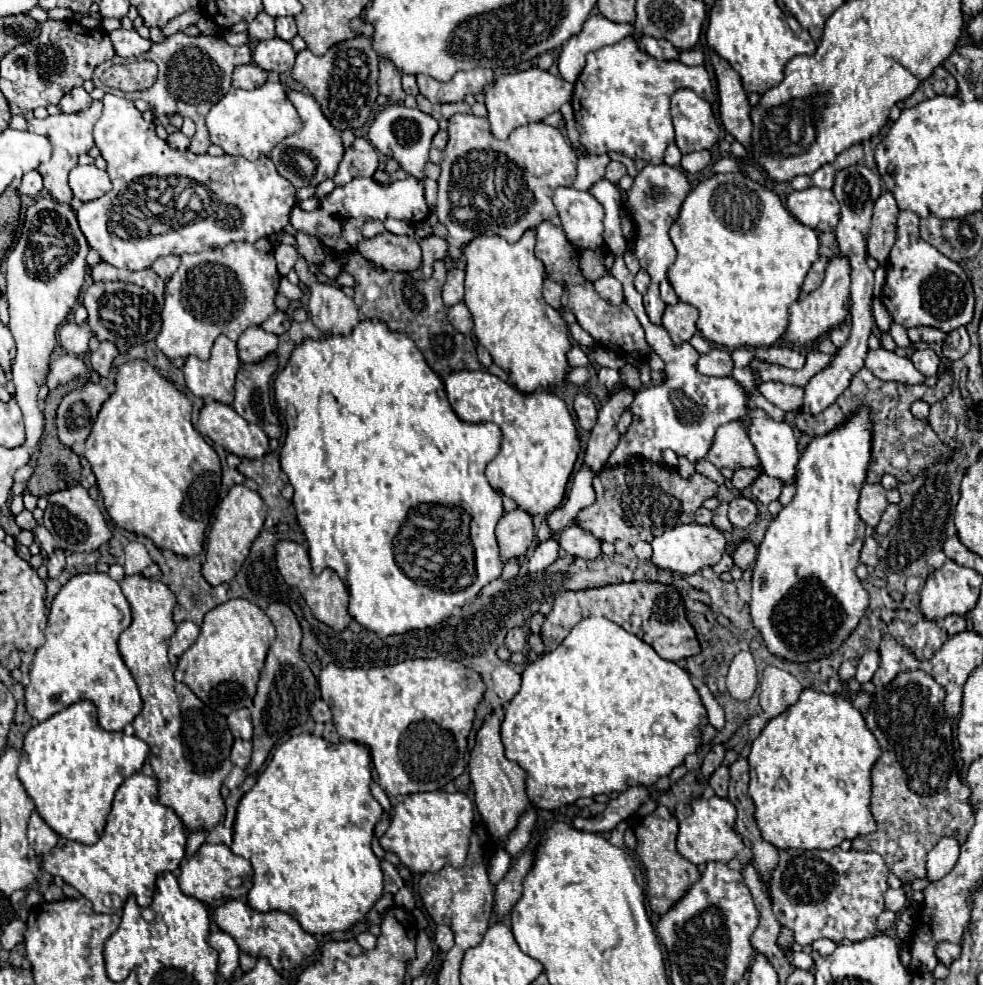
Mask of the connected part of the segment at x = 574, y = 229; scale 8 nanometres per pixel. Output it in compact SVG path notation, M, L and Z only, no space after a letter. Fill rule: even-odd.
M572 186L556 188L554 206L558 208L566 238L576 250L596 250L602 246L604 208L590 192L580 192Z

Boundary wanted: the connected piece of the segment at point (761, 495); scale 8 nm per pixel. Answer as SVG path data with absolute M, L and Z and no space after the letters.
M760 474L760 478L752 484L750 492L752 492L754 500L758 500L762 504L770 504L772 500L778 500L778 496L782 492L782 486L784 486L782 480L772 478L768 474Z

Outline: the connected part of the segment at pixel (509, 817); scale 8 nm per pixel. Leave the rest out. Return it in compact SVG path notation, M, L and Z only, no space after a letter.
M490 714L484 720L484 726L476 734L476 746L470 754L470 780L474 786L476 808L486 822L492 838L502 842L516 828L518 818L532 806L526 794L526 772L512 760L504 756L504 746L500 740L500 720L496 714Z

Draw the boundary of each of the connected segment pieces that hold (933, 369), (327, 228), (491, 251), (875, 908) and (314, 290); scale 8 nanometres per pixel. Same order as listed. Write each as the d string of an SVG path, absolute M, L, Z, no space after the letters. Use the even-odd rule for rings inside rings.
M916 350L910 360L914 362L914 366L924 374L924 376L936 376L938 372L938 364L940 364L940 356L934 350Z
M412 176L392 182L388 186L380 186L374 178L356 178L350 184L336 188L332 194L328 194L314 212L304 212L296 206L292 210L290 222L296 230L304 230L304 232L316 236L334 256L340 256L340 254L354 250L356 244L360 240L364 240L360 234L360 228L368 220L384 222L388 216L392 216L398 220L418 224L418 222L426 220L428 214L430 214L430 210L424 200L422 182L412 180Z
M528 230L516 244L508 244L500 236L478 236L464 246L464 304L474 318L474 336L522 394L564 386L570 372L566 354L572 348L564 318L542 296L544 264L534 256L534 242L536 234Z
M790 848L790 850L780 850L778 866L774 868L772 878L770 878L772 912L774 912L774 916L778 918L778 922L780 922L782 926L786 926L786 928L792 930L794 942L798 942L800 946L812 944L812 942L818 940L818 938L828 938L828 940L832 940L832 942L836 942L836 944L840 944L844 938L848 938L848 940L852 940L852 942L866 940L866 938L870 938L870 936L876 934L876 918L878 918L878 916L882 914L882 910L884 910L884 892L888 890L886 878L888 878L888 868L886 868L882 856L876 854L876 852L856 852L856 850L844 852L842 848L832 848L832 850L794 850L794 848Z
M318 282L310 286L308 312L314 326L324 334L350 334L360 322L360 312L354 300L332 284Z

